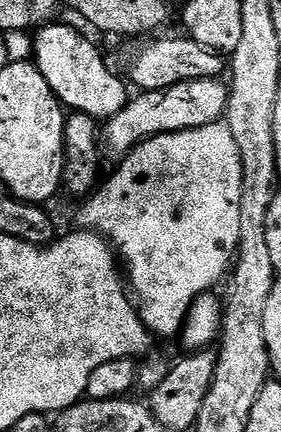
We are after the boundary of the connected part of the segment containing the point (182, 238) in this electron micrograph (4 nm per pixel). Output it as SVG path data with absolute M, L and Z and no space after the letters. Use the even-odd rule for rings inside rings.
M220 122L217 124L210 124L209 126L194 128L193 130L181 130L180 132L170 132L169 134L160 134L160 136L153 136L145 143L139 144L137 147L135 147L132 152L126 153L126 155L124 155L120 160L123 161L120 162L119 169L117 169L116 172L108 178L108 180L106 177L105 183L102 185L102 187L92 192L90 196L86 197L86 199L84 199L82 203L80 203L83 205L80 206L79 213L77 213L75 216L76 222L79 223L76 225L78 225L80 229L99 233L100 236L106 238L113 245L118 259L121 261L122 267L125 269L125 276L126 279L129 281L130 291L133 293L134 299L137 301L137 311L139 313L139 317L143 320L143 325L145 325L147 329L156 337L171 336L174 334L174 332L176 335L176 333L178 333L180 329L182 329L185 323L186 314L191 308L191 304L193 303L193 301L196 300L198 296L210 293L212 289L214 289L211 287L213 287L214 284L217 283L223 275L225 275L224 277L228 275L229 269L232 267L233 261L236 259L239 250L239 235L241 234L241 150L237 150L237 141L233 138L233 130L229 130L229 126L227 125L227 123Z

